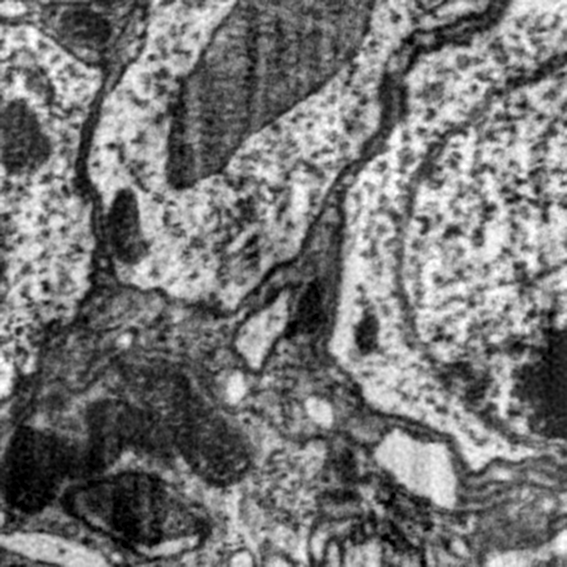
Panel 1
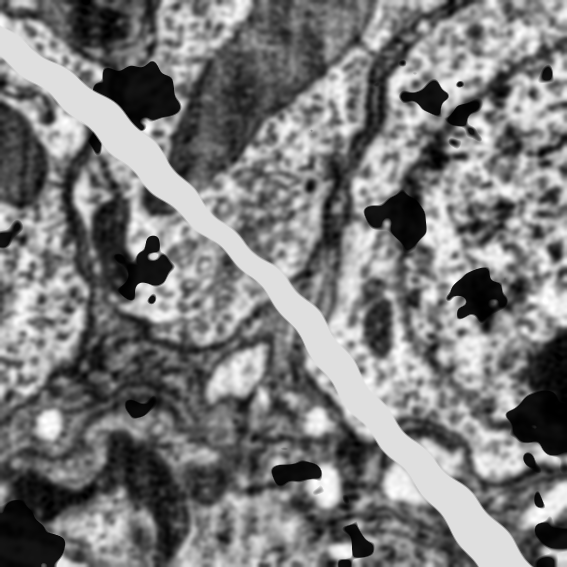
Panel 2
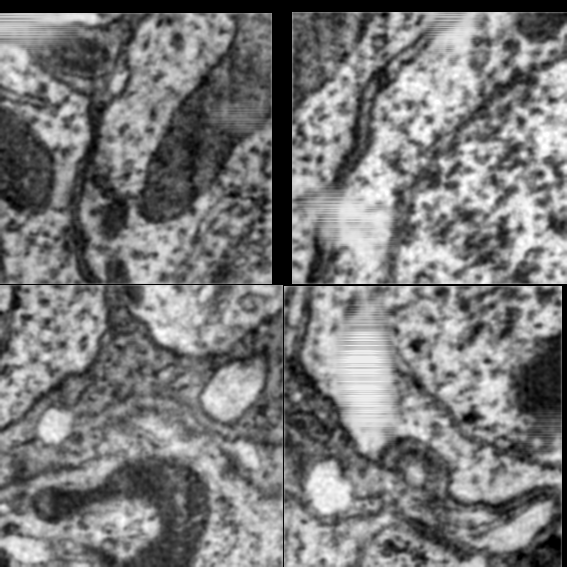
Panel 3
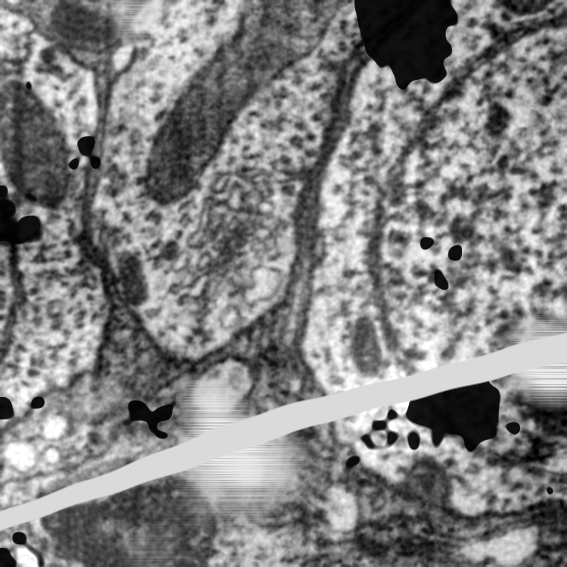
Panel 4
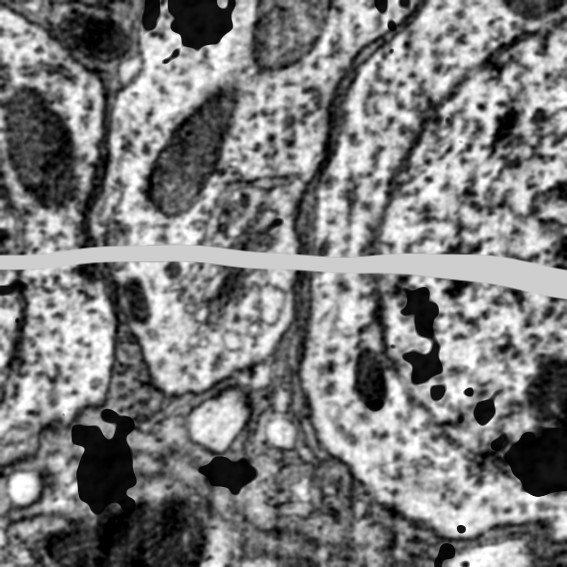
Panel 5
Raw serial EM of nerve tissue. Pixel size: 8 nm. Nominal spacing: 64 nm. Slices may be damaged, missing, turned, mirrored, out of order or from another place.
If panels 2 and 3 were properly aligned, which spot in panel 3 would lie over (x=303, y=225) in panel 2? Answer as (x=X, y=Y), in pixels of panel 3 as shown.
(x=298, y=250)

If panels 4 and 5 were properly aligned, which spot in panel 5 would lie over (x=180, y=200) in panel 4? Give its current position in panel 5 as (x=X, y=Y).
(x=185, y=207)

